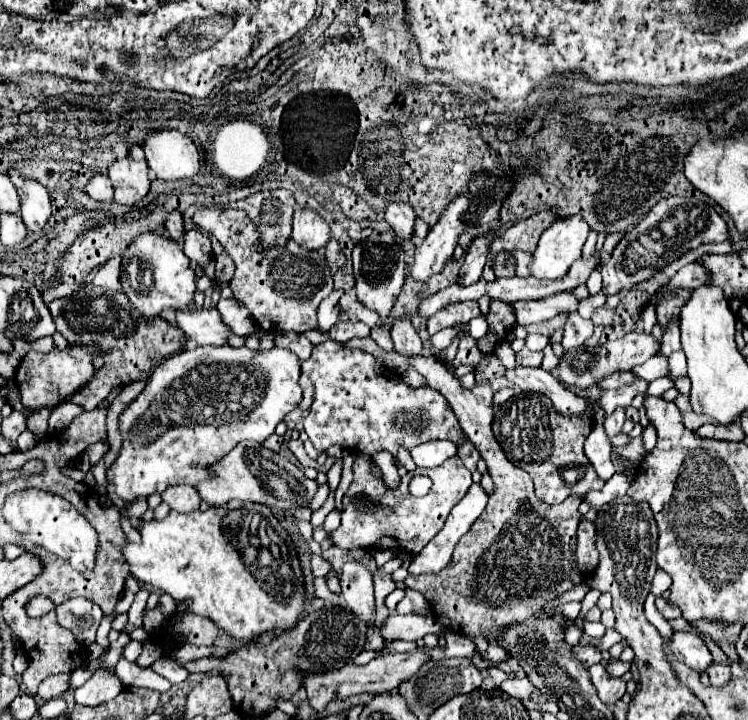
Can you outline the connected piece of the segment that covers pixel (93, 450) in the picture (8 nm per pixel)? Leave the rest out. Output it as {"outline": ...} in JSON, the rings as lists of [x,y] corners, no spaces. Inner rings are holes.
{"outline":[[[100,441],[100,443],[94,443],[92,447],[88,447],[88,455],[90,455],[90,463],[92,465],[96,465],[102,457],[104,457],[104,453],[108,451],[108,443],[106,441]]]}

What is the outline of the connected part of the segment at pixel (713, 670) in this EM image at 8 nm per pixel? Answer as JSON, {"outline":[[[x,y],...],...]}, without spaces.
{"outline":[[[712,663],[712,667],[708,667],[708,675],[710,675],[710,683],[712,687],[724,687],[730,683],[730,667],[728,665],[718,665]]]}

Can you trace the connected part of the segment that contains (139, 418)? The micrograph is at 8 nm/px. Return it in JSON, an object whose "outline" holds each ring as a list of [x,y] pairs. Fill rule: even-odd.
{"outline":[[[196,347],[164,359],[154,373],[146,389],[124,409],[120,415],[122,449],[116,461],[106,471],[106,481],[114,485],[114,493],[132,505],[140,497],[162,493],[170,485],[196,485],[206,479],[214,479],[212,467],[232,451],[240,441],[264,443],[276,429],[276,425],[290,413],[302,399],[298,385],[300,363],[292,351],[270,349],[250,351],[248,347]]]}

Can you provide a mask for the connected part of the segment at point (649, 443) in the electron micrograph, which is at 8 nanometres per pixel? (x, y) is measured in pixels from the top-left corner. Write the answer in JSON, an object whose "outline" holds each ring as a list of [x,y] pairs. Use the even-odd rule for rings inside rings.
{"outline":[[[648,424],[645,430],[642,433],[643,445],[644,448],[650,452],[656,445],[657,435],[656,430],[652,424]]]}

